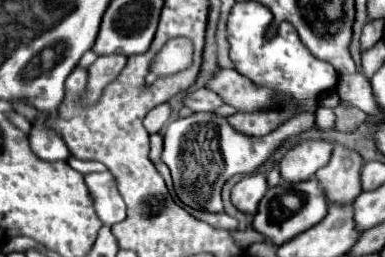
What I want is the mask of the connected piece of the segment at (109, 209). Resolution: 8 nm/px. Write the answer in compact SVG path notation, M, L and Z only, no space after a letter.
M100 172L100 174L86 174L84 176L86 186L92 190L94 196L94 206L96 206L96 214L105 226L112 226L125 219L126 205L116 190L114 184L114 176L110 176L110 172Z

